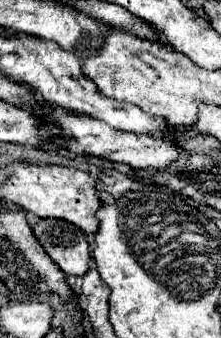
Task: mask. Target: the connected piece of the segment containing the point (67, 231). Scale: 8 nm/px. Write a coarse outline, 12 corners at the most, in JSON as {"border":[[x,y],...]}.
{"border":[[73,223],[31,229],[63,273],[89,269],[89,243]]}

